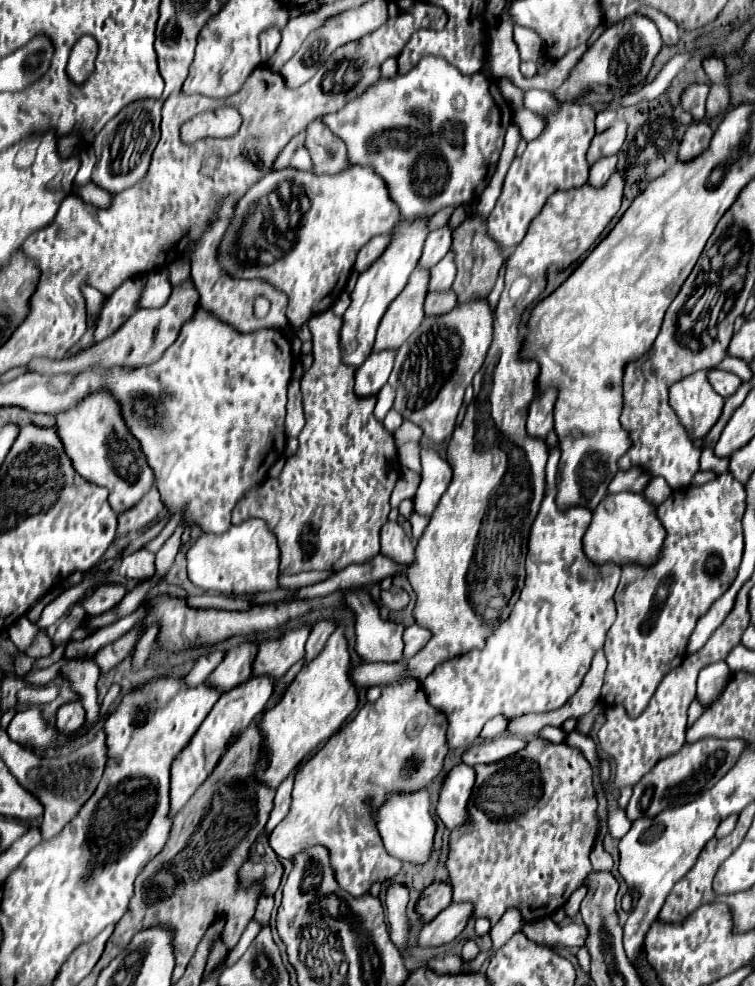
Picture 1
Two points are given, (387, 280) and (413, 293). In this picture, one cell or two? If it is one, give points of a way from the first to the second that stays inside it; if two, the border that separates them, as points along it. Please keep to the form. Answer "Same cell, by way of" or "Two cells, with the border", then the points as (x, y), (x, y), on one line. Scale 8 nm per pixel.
Two cells, with the border (372, 351), (376, 332), (383, 315), (387, 312), (393, 299), (405, 289), (411, 273), (418, 266)

